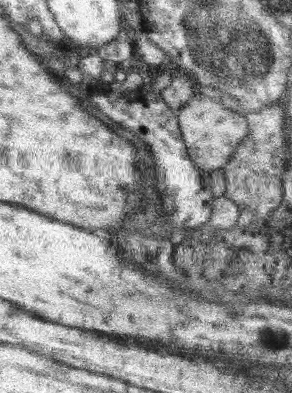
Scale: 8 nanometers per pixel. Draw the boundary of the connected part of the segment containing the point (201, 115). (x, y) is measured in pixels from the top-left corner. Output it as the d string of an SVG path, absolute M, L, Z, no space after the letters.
M194 94L177 110L177 117L188 154L203 173L211 173L223 167L248 134L247 120L240 113L232 112L206 95Z

